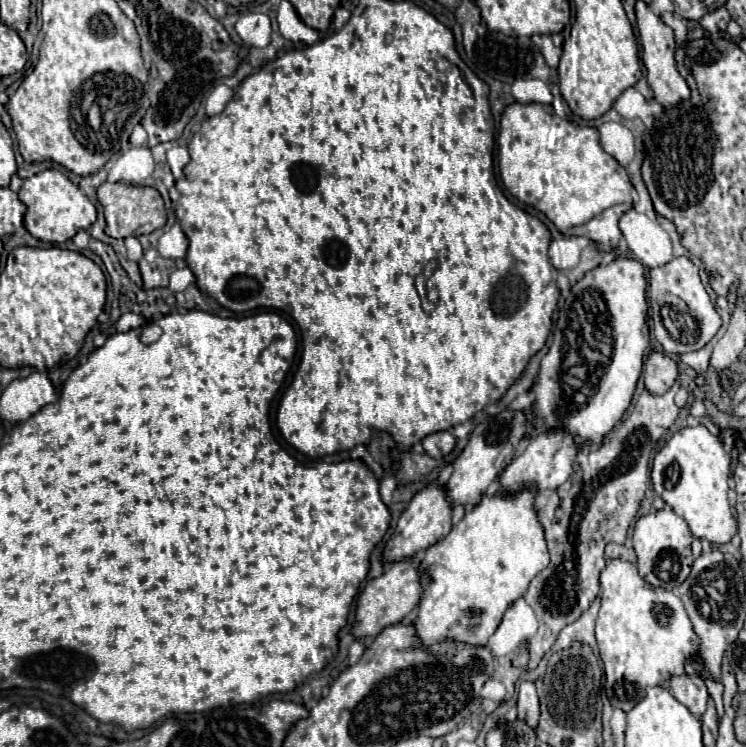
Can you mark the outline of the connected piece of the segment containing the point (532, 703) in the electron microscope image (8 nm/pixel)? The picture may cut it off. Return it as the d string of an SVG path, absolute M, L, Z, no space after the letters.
M522 680L520 688L518 688L518 718L524 720L528 726L536 728L538 716L540 716L540 708L538 708L536 686L534 686L534 682Z

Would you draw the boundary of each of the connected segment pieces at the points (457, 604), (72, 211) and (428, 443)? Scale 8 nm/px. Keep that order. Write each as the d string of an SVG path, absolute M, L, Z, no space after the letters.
M522 490L512 496L484 496L478 506L470 508L464 518L450 530L446 538L430 546L420 560L422 574L422 596L414 618L416 638L422 646L440 644L446 640L464 642L472 646L484 646L502 622L504 612L516 598L522 598L528 590L530 580L548 566L548 548L544 530L534 512L536 496L530 490Z
M48 168L40 174L34 174L32 178L26 178L18 192L18 198L28 208L26 216L24 216L26 230L42 242L62 244L62 242L70 240L78 230L86 230L96 222L96 206L58 168Z
M436 432L436 434L430 434L422 440L422 446L424 450L432 456L432 458L444 458L448 456L454 446L456 446L456 438L450 434L450 432Z

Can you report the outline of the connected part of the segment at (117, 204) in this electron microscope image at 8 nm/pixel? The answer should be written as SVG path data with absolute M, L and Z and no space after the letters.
M104 182L98 188L98 202L102 204L106 227L105 233L110 237L139 238L142 234L150 234L166 224L166 208L160 192L156 188L132 186L124 182Z

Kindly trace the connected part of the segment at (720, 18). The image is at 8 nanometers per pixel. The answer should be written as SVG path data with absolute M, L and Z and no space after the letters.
M718 8L718 10L710 12L710 14L706 14L706 16L700 20L700 26L702 26L708 34L716 36L716 34L726 32L728 22L730 22L730 14L728 14L728 10L726 10L726 8Z

